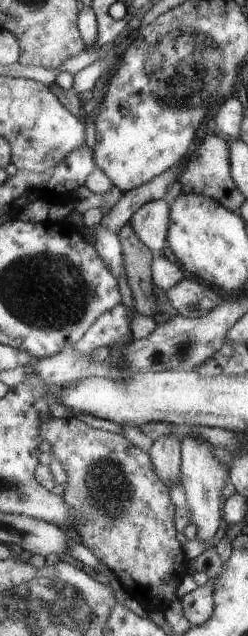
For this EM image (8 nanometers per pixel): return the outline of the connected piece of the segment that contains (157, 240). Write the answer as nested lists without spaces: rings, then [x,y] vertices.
[[[156,199],[145,204],[131,220],[139,239],[155,253],[168,245],[172,222],[171,203]]]

